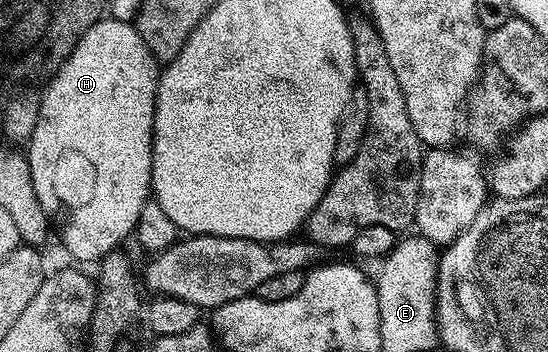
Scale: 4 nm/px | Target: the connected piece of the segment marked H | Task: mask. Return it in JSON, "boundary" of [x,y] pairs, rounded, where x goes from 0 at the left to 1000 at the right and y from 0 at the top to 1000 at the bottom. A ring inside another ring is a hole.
{"boundary":[[[192,45],[150,111],[142,111],[142,134],[113,179],[108,202],[91,222],[84,250],[71,278],[73,324],[68,338],[68,358],[62,361],[60,384],[47,409],[47,443],[55,463],[55,509],[62,520],[62,543],[69,577],[84,599],[89,631],[109,659],[109,685],[117,693],[117,707],[139,741],[181,744],[197,719],[217,710],[226,693],[224,685],[243,670],[250,653],[254,616],[259,611],[261,582],[274,565],[277,534],[277,364],[281,361],[281,315],[285,313],[285,250],[292,233],[292,202],[296,185],[266,134],[259,99],[252,99],[246,68],[241,60],[214,60],[210,48]]]}

